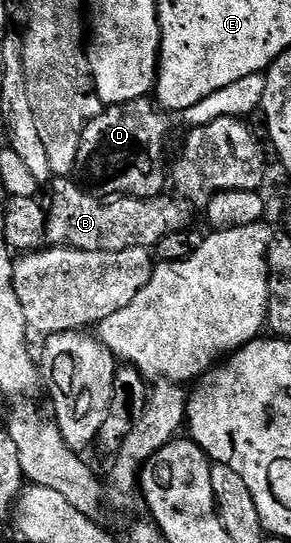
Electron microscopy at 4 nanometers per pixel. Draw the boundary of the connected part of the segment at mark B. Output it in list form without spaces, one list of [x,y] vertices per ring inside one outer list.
[[[57,177],[52,184],[54,195],[49,206],[49,241],[55,247],[70,247],[88,252],[124,252],[130,248],[150,250],[161,244],[165,238],[178,234],[190,226],[191,207],[177,196],[156,198],[124,198],[121,196],[103,200],[87,192],[70,178]]]

